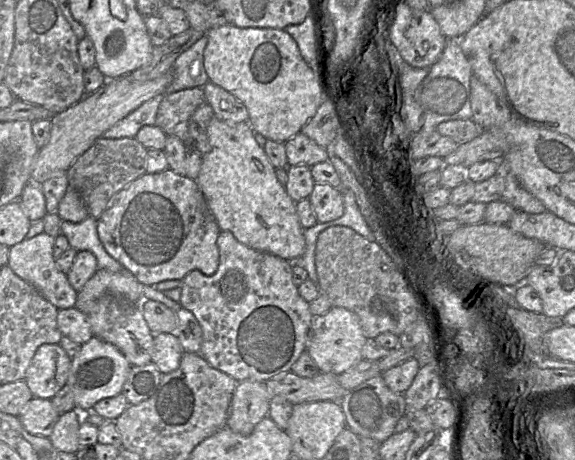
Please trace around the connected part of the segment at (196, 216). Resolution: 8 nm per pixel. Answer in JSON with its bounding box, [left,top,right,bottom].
[97,168,221,286]

